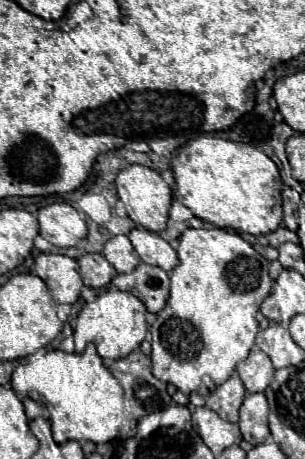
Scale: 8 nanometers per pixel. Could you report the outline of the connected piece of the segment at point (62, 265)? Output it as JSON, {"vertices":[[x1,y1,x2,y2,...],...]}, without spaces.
{"vertices":[[41,253,35,259,35,271,45,281,55,303,75,303,83,281,77,261,61,254]]}

